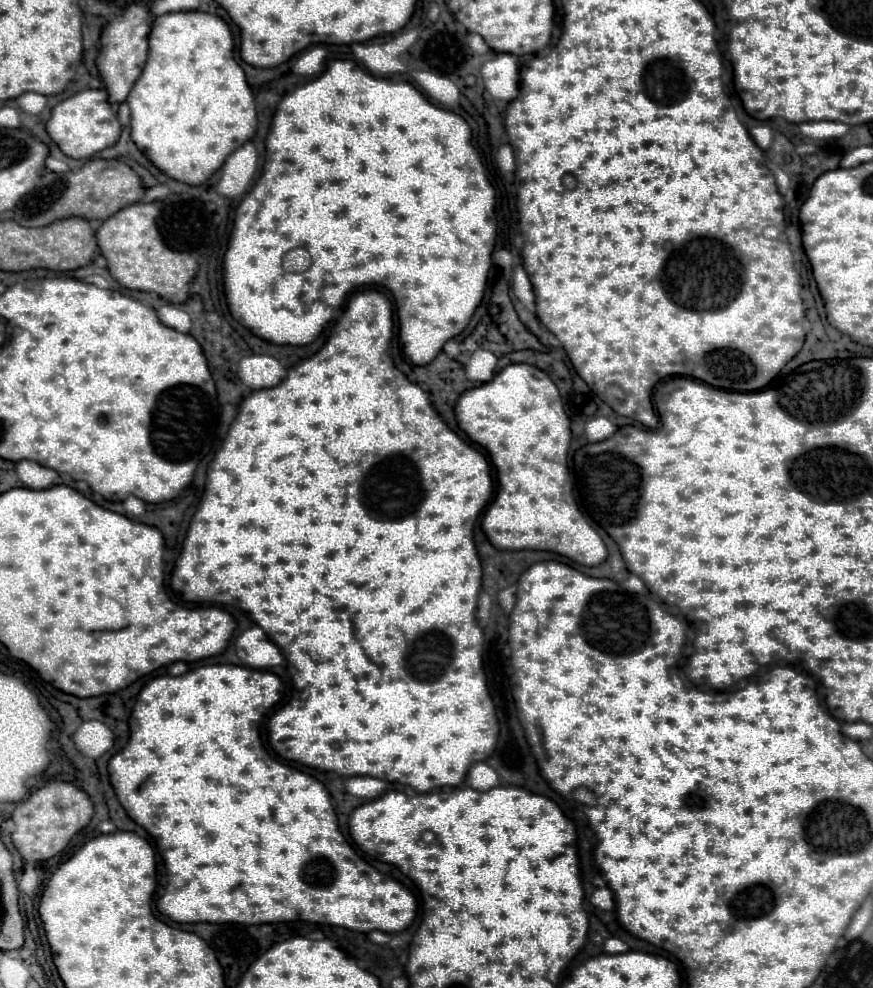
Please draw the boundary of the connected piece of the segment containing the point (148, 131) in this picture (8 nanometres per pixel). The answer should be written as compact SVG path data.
M178 11L156 17L150 33L148 61L128 95L128 105L132 111L132 141L168 177L188 185L206 183L232 151L250 141L258 125L252 89L244 69L234 59L234 35L230 25L218 15L204 11Z

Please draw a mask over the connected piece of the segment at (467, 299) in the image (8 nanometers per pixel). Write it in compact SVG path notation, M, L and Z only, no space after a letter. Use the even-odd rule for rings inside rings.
M352 59L330 61L318 77L314 77L306 85L296 87L280 101L270 125L270 133L266 137L266 163L262 175L236 209L234 229L228 241L228 251L224 255L224 287L230 313L236 321L240 321L254 335L260 335L266 341L278 345L308 345L322 333L324 325L338 315L344 299L354 289L364 285L380 287L390 291L396 301L400 319L400 343L404 345L410 363L428 365L442 351L446 341L466 329L468 321L472 319L476 307L484 297L498 227L498 219L494 219L494 203L494 187L486 177L476 147L472 145L472 129L460 115L430 103L412 83L404 79L396 81L390 77L372 75Z

